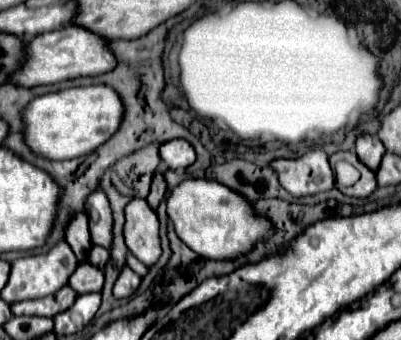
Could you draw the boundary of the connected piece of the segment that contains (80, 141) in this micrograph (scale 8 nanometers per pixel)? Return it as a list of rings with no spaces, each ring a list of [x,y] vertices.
[[[107,84],[77,86],[37,96],[23,112],[25,142],[35,154],[49,160],[71,160],[95,152],[105,144],[123,122],[123,100]]]

